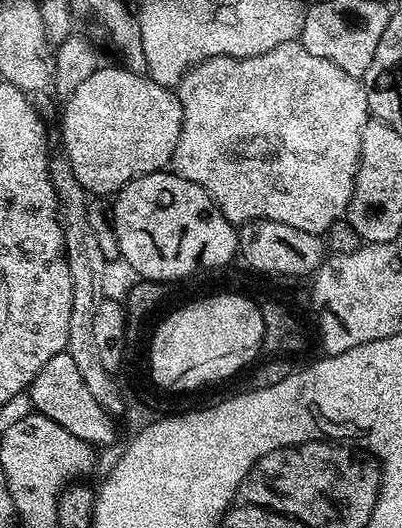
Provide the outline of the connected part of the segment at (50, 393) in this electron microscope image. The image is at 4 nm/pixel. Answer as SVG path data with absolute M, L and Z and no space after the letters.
M61 353L46 361L46 365L30 385L30 396L32 406L39 414L50 417L74 437L91 443L93 448L108 447L115 441L117 420L86 389L86 384L78 373L73 358L68 354Z

